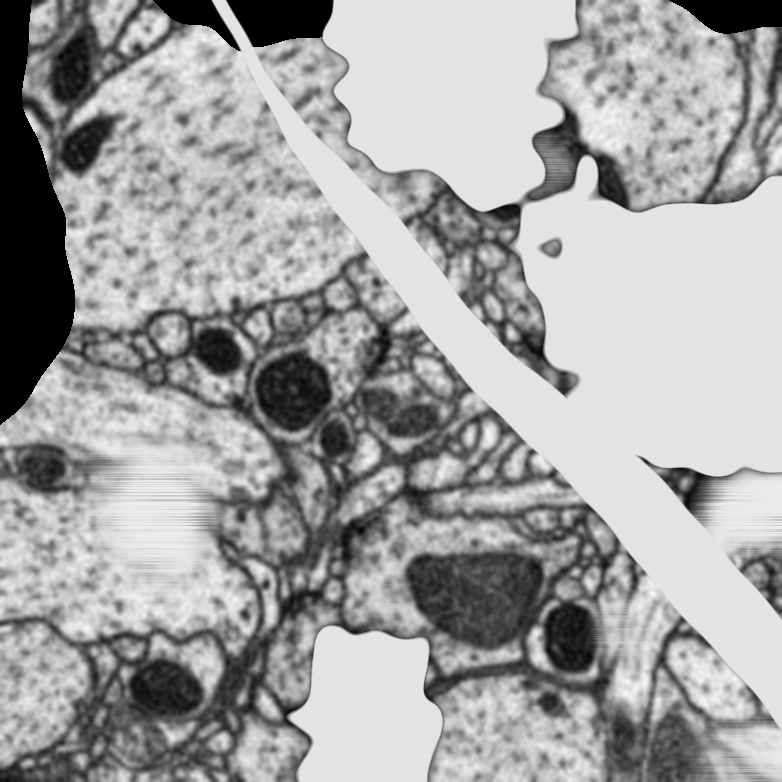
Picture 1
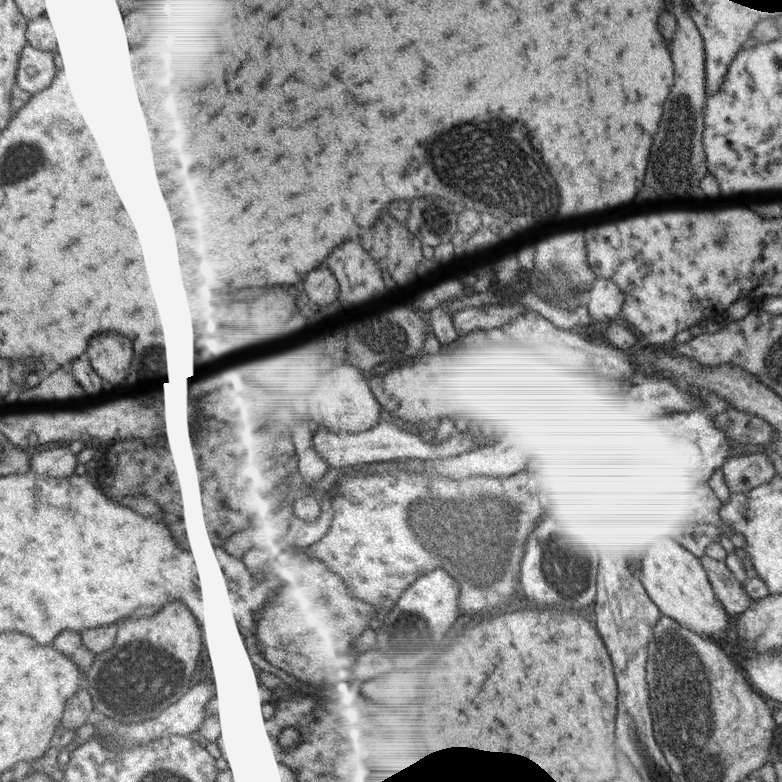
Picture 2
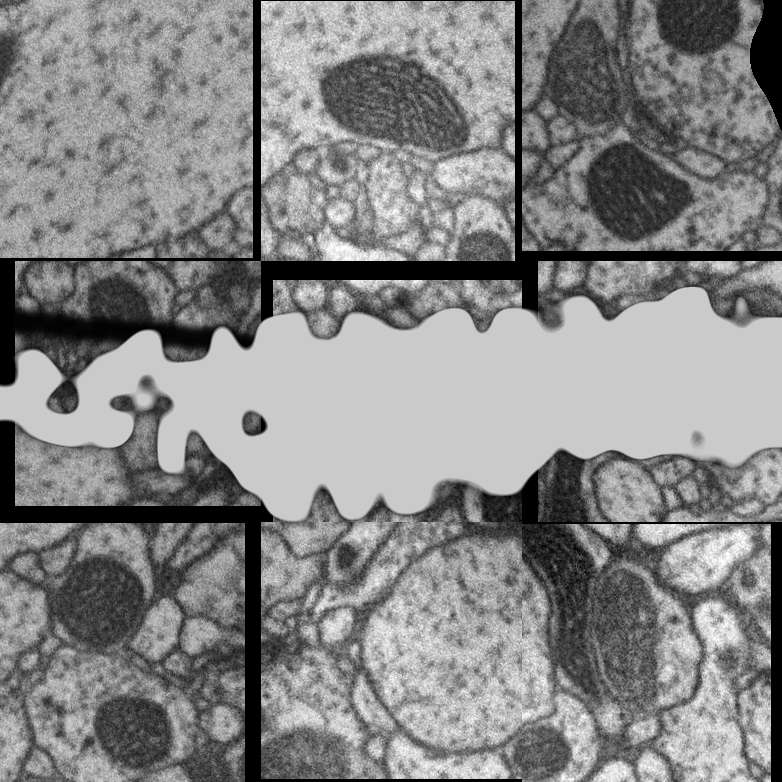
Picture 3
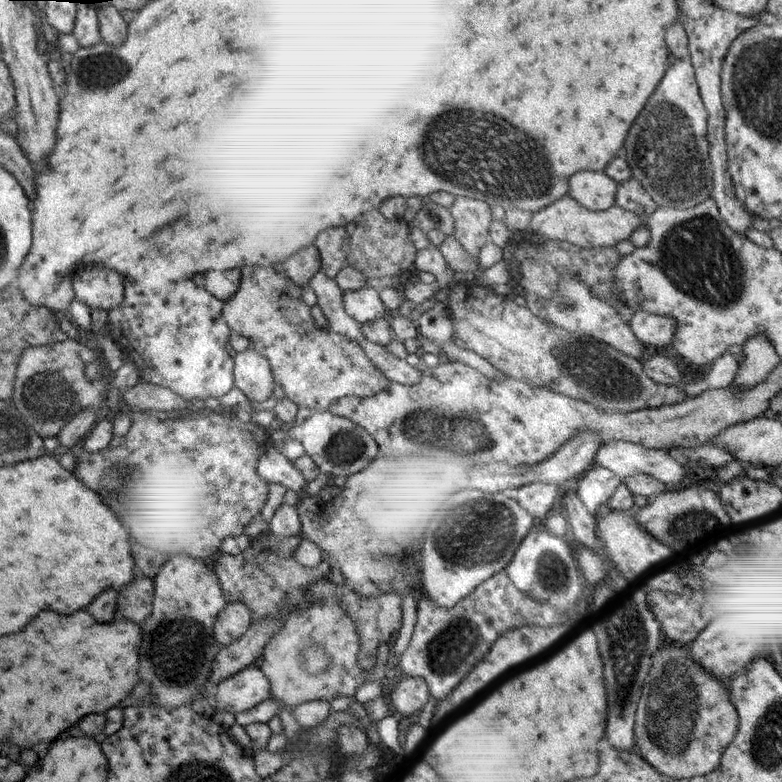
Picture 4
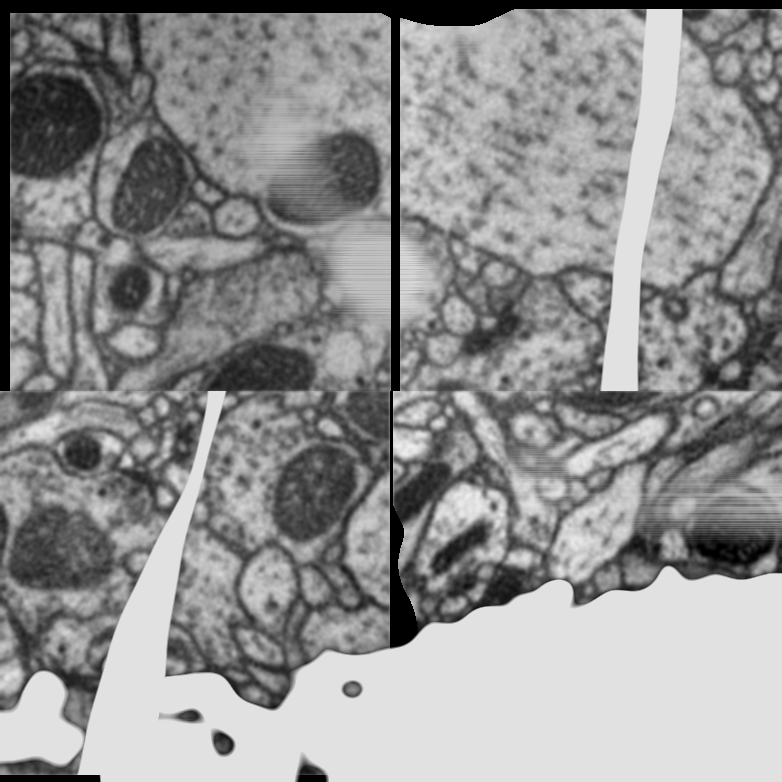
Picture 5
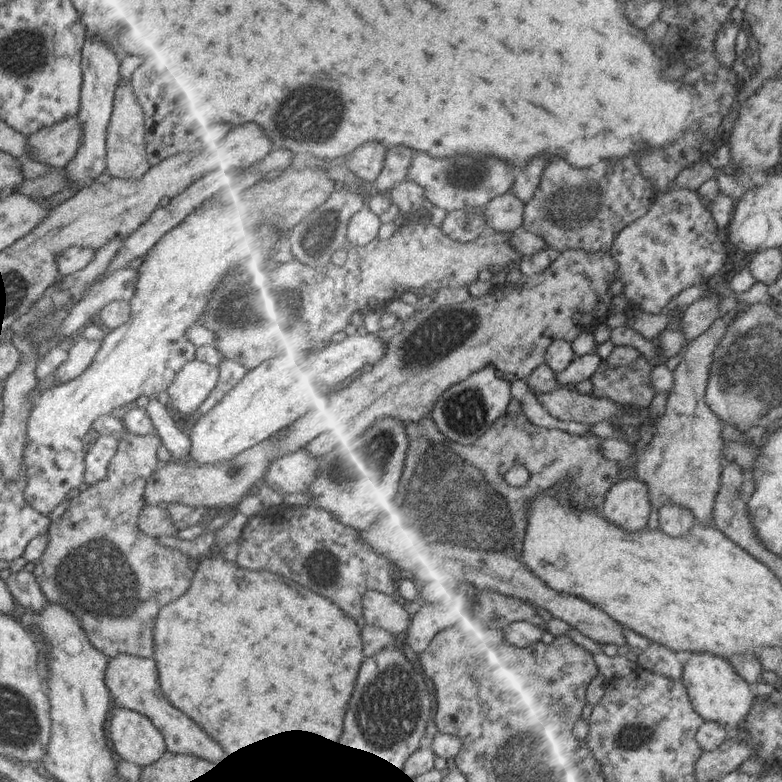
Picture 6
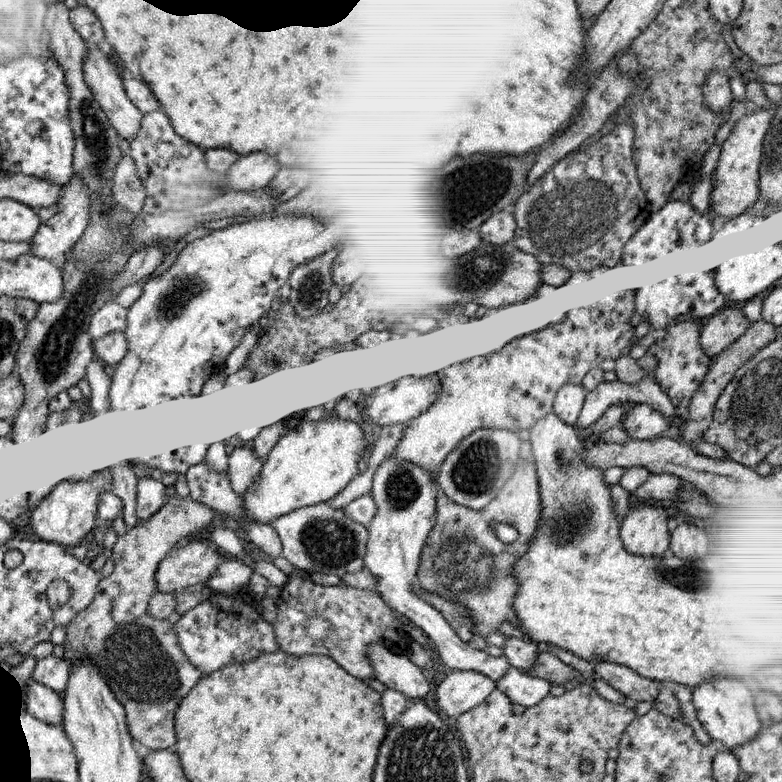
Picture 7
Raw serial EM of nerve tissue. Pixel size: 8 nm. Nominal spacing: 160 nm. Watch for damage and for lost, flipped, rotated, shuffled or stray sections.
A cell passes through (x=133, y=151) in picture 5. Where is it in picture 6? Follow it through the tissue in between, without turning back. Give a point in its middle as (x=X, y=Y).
(x=55, y=146)

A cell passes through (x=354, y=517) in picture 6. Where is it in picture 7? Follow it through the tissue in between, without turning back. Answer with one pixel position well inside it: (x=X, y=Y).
(x=404, y=495)

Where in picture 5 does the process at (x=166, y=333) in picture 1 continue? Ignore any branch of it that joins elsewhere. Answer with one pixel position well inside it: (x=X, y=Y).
(x=750, y=269)

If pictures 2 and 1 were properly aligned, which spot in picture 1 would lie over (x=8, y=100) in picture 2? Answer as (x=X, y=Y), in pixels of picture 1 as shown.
(x=114, y=64)

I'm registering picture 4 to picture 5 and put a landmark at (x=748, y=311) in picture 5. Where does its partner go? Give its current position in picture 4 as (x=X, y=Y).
(x=95, y=292)

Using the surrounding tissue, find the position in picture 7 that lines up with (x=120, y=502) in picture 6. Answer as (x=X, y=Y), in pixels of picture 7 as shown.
(x=143, y=586)

